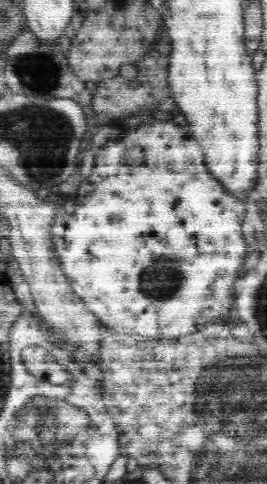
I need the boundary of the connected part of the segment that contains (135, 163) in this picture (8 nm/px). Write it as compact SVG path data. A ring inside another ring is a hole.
M152 122L148 126L142 126L134 132L126 132L118 142L108 142L95 157L94 176L92 176L92 194L90 190L80 190L80 202L76 206L76 214L66 214L66 210L58 210L53 213L54 221L49 226L49 234L52 242L56 240L56 252L64 268L63 274L68 276L74 294L94 312L96 316L102 316L106 324L114 332L138 332L138 336L170 336L178 337L183 334L196 331L196 328L203 328L204 324L220 323L214 320L214 316L224 316L229 313L229 306L236 297L236 281L240 278L240 266L242 266L242 252L247 252L248 245L242 235L242 223L246 217L246 203L238 202L223 190L218 179L207 170L202 147L193 137L187 126L178 126L172 122Z

